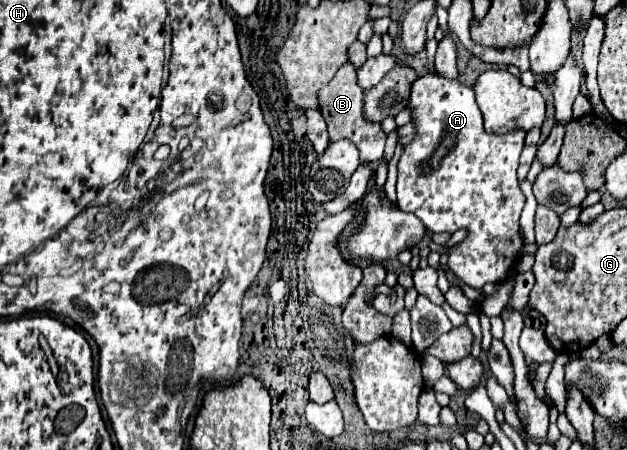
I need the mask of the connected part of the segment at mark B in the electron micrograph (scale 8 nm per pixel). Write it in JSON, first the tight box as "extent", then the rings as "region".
{"extent":[319,63,387,163],"region":[[[345,63],[335,73],[331,83],[319,91],[319,105],[321,105],[321,115],[325,117],[329,127],[329,139],[351,139],[361,153],[361,161],[375,163],[383,157],[387,133],[383,131],[381,123],[373,123],[363,115],[363,95],[365,91],[357,83],[357,67]]]}

